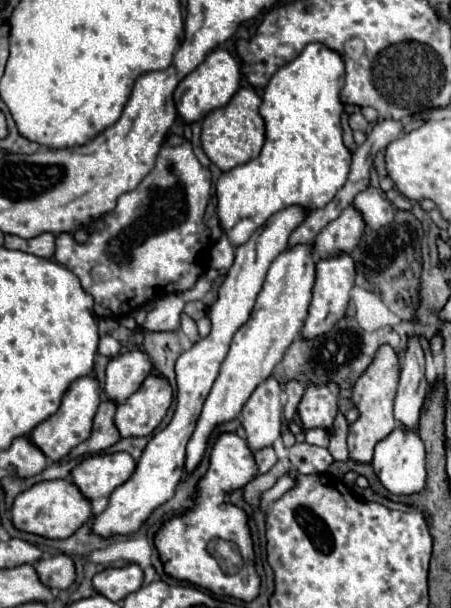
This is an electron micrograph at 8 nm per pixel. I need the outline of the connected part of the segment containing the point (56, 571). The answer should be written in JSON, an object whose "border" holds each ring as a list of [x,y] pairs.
{"border":[[[55,554],[35,564],[39,578],[49,588],[69,588],[75,580],[75,564],[67,554]]]}

